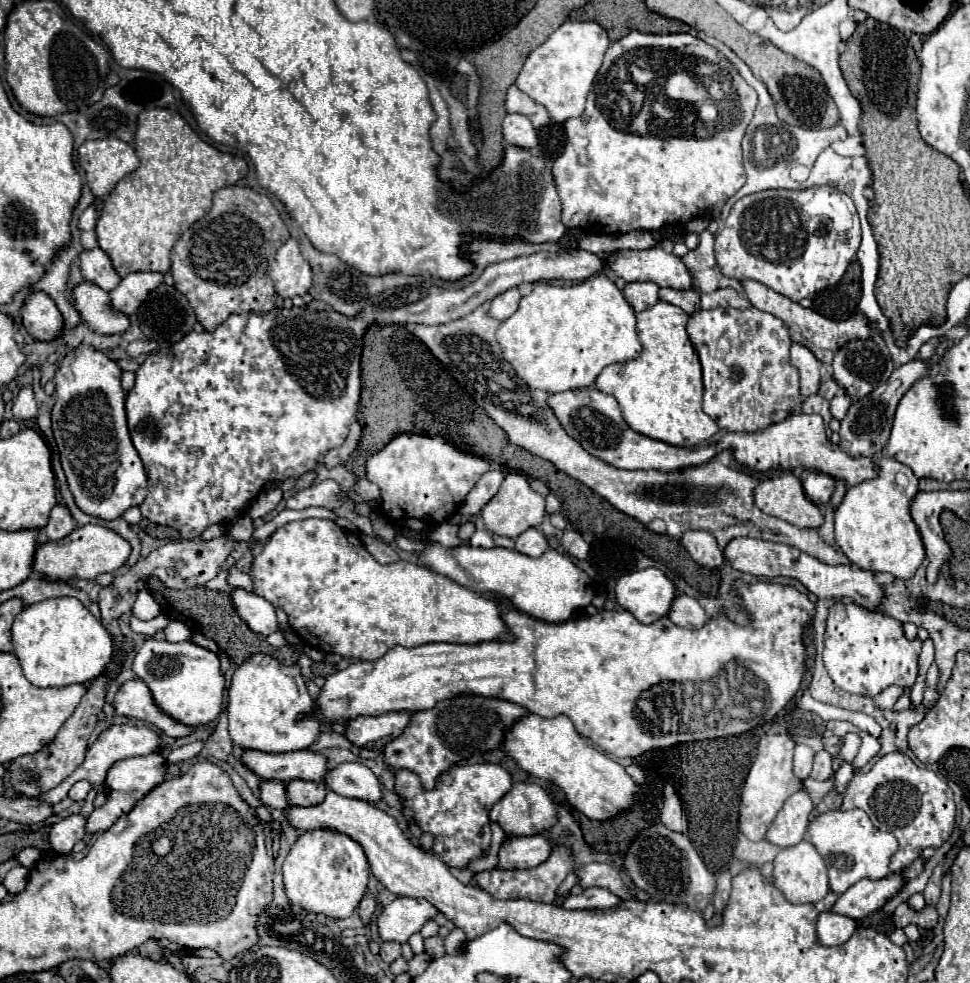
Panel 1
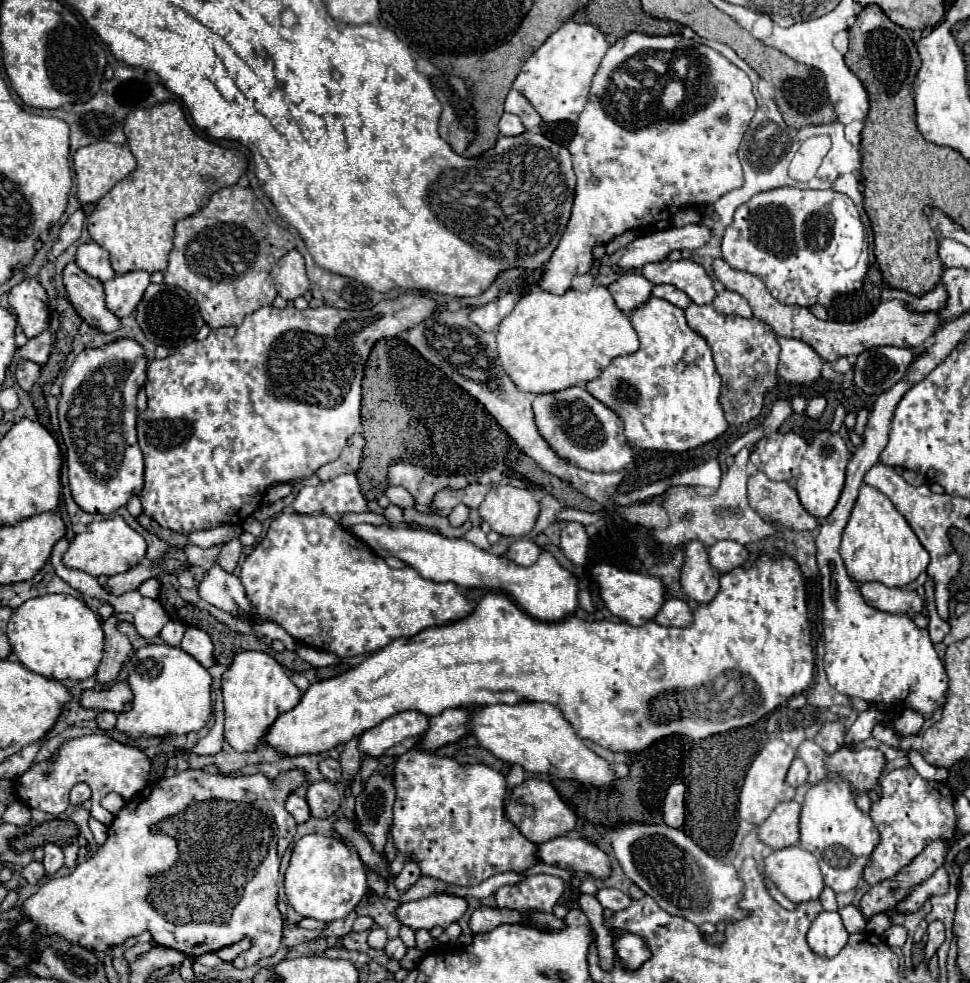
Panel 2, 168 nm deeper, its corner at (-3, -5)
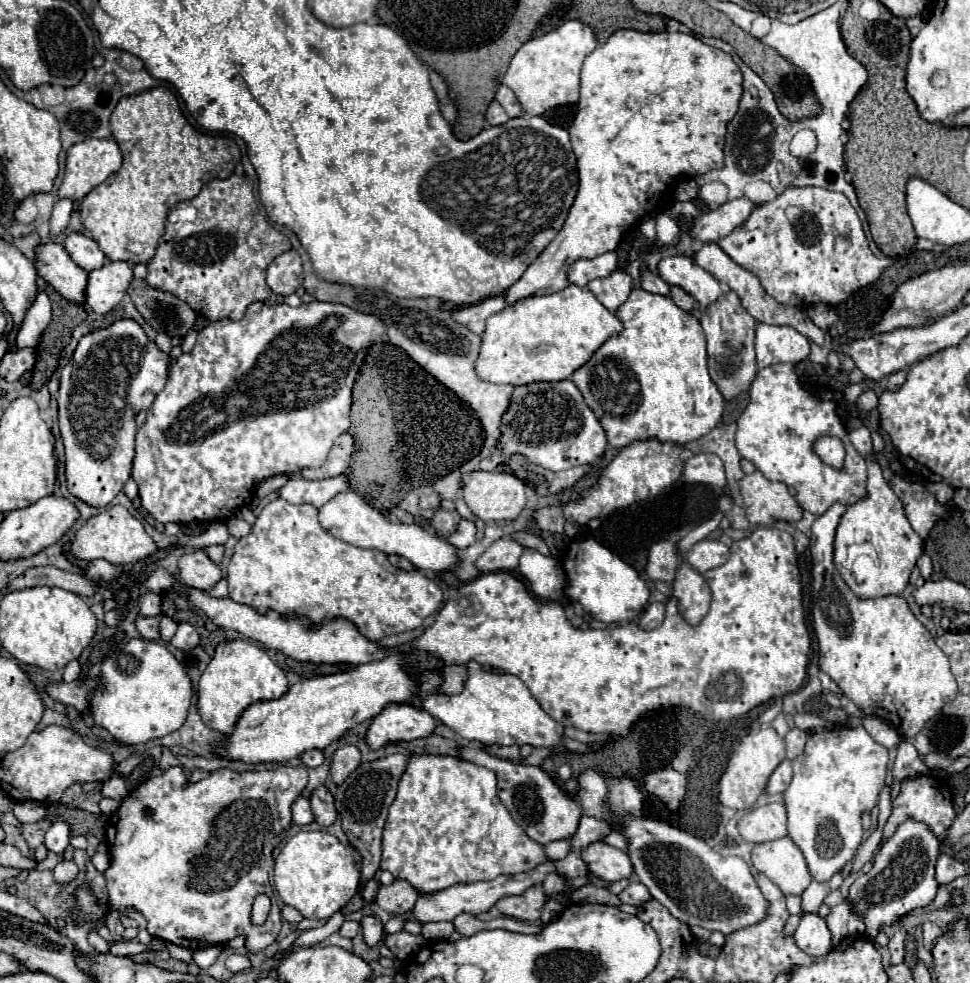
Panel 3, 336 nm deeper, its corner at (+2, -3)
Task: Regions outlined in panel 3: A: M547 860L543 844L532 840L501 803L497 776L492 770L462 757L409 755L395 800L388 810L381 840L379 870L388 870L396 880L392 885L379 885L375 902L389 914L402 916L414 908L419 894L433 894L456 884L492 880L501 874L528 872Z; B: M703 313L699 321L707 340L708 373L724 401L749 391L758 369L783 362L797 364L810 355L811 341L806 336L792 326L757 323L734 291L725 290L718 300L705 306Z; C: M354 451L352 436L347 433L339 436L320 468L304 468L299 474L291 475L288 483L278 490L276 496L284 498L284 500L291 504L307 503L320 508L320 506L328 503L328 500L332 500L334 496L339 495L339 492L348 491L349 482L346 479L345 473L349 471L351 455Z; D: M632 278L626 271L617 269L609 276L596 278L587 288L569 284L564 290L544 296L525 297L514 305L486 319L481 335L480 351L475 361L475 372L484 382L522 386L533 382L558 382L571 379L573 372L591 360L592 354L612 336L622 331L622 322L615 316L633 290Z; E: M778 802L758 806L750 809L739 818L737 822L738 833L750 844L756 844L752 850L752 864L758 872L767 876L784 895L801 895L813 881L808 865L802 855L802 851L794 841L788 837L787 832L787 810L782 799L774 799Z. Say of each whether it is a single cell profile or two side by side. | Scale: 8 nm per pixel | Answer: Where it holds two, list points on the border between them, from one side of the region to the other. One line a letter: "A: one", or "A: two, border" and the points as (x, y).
A: two, border (396, 879), (405, 879), (419, 893)
B: two, border (757, 323), (754, 328), (753, 346), (756, 366), (758, 368)
C: two, border (298, 474), (307, 479), (314, 480), (344, 475)
D: two, border (588, 287), (589, 291), (607, 309), (614, 313)
E: two, border (787, 835), (771, 839), (756, 844)

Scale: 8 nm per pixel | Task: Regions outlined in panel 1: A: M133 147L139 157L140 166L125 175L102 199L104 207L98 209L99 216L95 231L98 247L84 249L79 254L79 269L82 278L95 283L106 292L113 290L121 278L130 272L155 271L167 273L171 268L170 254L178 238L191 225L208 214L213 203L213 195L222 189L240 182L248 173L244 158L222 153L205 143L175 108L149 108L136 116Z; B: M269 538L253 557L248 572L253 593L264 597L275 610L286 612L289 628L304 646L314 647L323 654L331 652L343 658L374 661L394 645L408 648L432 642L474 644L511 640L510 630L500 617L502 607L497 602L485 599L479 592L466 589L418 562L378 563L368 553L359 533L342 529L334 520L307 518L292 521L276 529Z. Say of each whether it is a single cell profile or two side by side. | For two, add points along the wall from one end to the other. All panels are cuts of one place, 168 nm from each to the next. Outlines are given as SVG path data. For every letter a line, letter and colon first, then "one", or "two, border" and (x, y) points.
A: two, border (98, 246), (110, 259), (113, 269), (120, 278)
B: one

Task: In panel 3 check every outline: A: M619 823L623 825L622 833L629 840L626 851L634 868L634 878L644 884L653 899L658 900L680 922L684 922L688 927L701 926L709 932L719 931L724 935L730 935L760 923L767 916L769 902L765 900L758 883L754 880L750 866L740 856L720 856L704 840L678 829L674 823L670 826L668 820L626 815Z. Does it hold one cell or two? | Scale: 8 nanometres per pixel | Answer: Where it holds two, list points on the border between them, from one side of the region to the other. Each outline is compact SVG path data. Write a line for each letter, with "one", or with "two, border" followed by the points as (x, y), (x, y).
A: one

